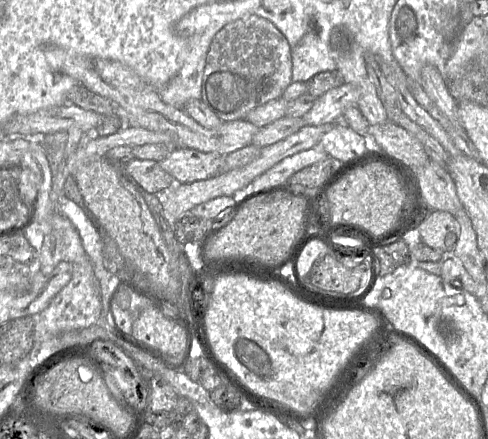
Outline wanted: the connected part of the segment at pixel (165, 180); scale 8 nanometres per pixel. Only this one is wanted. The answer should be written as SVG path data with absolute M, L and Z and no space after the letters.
M133 158L125 164L126 172L147 192L157 193L173 183L172 176L155 160Z

